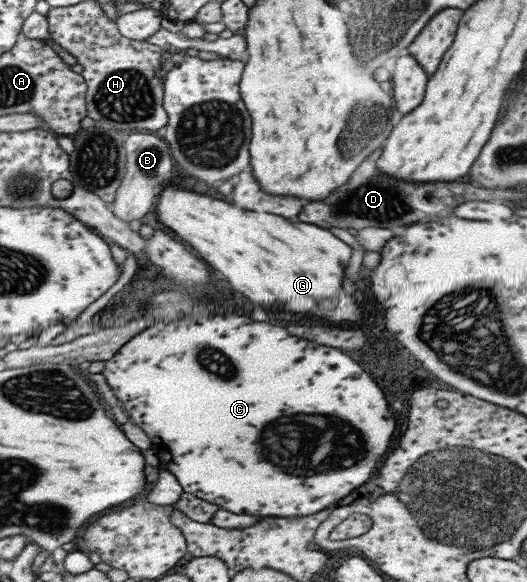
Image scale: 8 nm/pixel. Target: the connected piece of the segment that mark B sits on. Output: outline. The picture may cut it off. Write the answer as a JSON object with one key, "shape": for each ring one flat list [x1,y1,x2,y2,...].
{"shape":[[131,131,125,134,123,143,126,167,124,176,116,189,114,200,110,204,110,211,117,219,125,222,141,219,156,201,160,187,171,177,173,161,167,143,160,134,148,131]]}

